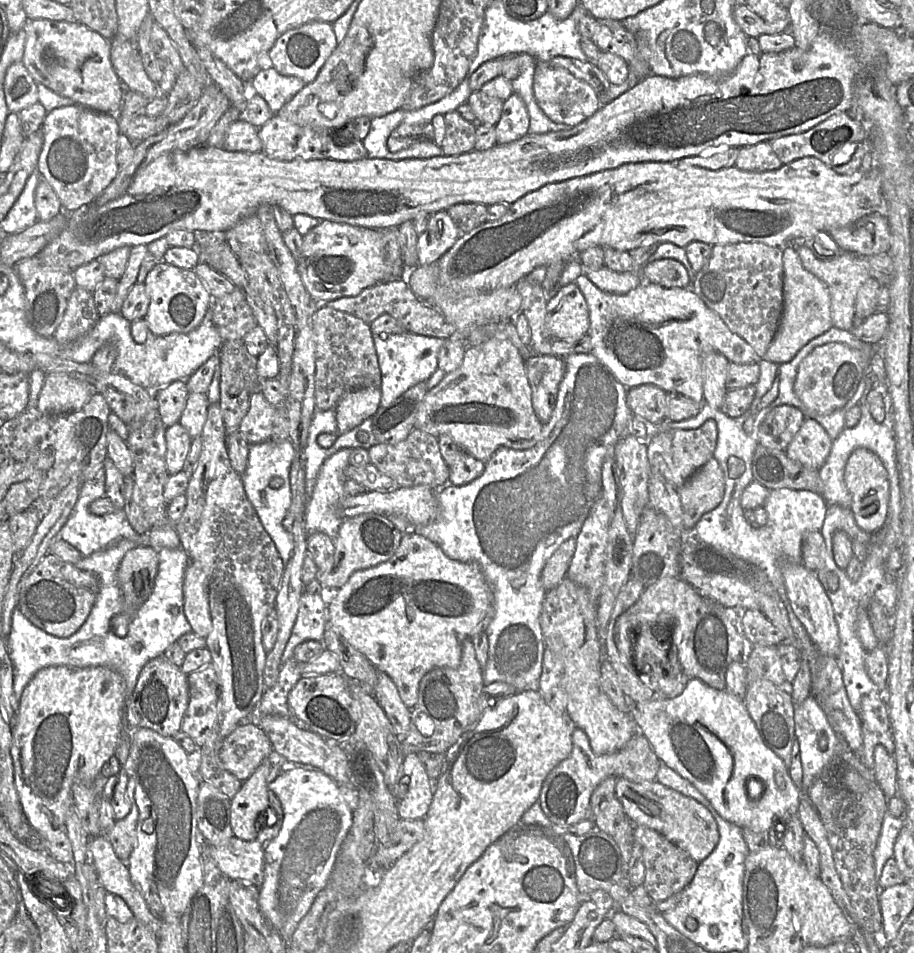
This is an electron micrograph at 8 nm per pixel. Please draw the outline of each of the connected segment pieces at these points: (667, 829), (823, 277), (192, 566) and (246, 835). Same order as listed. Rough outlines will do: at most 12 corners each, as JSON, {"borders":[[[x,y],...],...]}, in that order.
{"borders":[[[616,779],[634,825],[653,829],[700,863],[719,841],[695,799],[657,780]],[[797,247],[803,267],[827,287],[832,325],[850,330],[859,288],[870,277],[866,257],[817,258]],[[189,562],[184,614],[192,632],[212,630],[207,576]],[[272,750],[231,799],[234,836],[255,840],[270,814],[271,765],[290,763]]]}

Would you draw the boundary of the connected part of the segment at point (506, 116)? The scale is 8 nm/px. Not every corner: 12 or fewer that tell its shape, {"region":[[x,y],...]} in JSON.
{"region":[[512,93],[504,102],[496,128],[497,144],[529,133],[529,114]]}

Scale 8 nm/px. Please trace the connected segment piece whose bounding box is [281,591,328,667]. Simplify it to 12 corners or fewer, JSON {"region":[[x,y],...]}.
{"region":[[304,592],[281,667],[304,641],[323,641],[328,597]]}

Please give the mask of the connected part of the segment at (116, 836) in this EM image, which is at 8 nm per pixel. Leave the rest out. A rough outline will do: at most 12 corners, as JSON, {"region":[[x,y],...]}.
{"region":[[128,776],[129,813],[107,834],[117,857],[126,862],[136,845],[139,810],[135,779]]}

